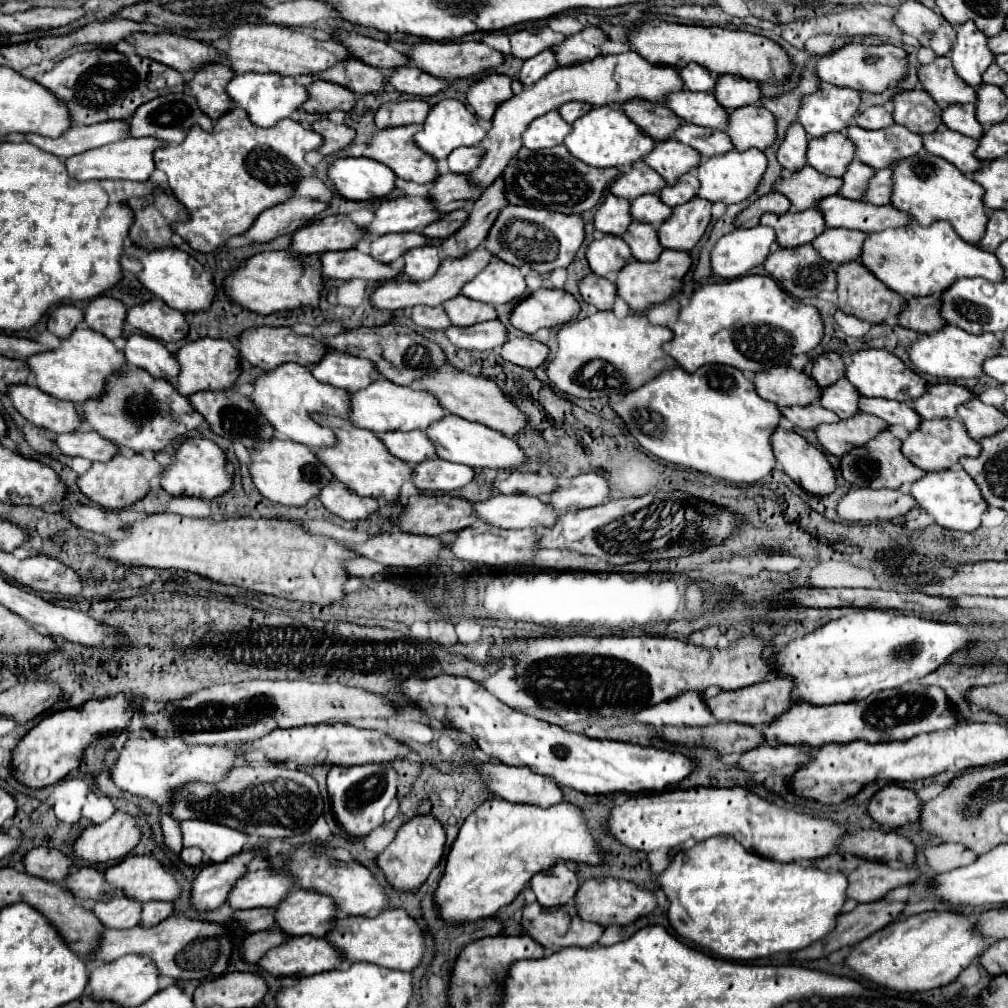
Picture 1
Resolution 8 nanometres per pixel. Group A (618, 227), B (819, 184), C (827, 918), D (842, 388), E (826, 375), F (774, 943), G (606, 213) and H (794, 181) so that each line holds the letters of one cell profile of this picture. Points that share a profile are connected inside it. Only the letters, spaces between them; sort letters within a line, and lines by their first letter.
A G
B H
C F
D
E

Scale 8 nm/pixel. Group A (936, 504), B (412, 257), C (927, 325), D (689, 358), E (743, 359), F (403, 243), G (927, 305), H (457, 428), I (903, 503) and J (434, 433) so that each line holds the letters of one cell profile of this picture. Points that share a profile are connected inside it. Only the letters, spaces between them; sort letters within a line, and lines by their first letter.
A
B
C G
D E
F
H J
I

